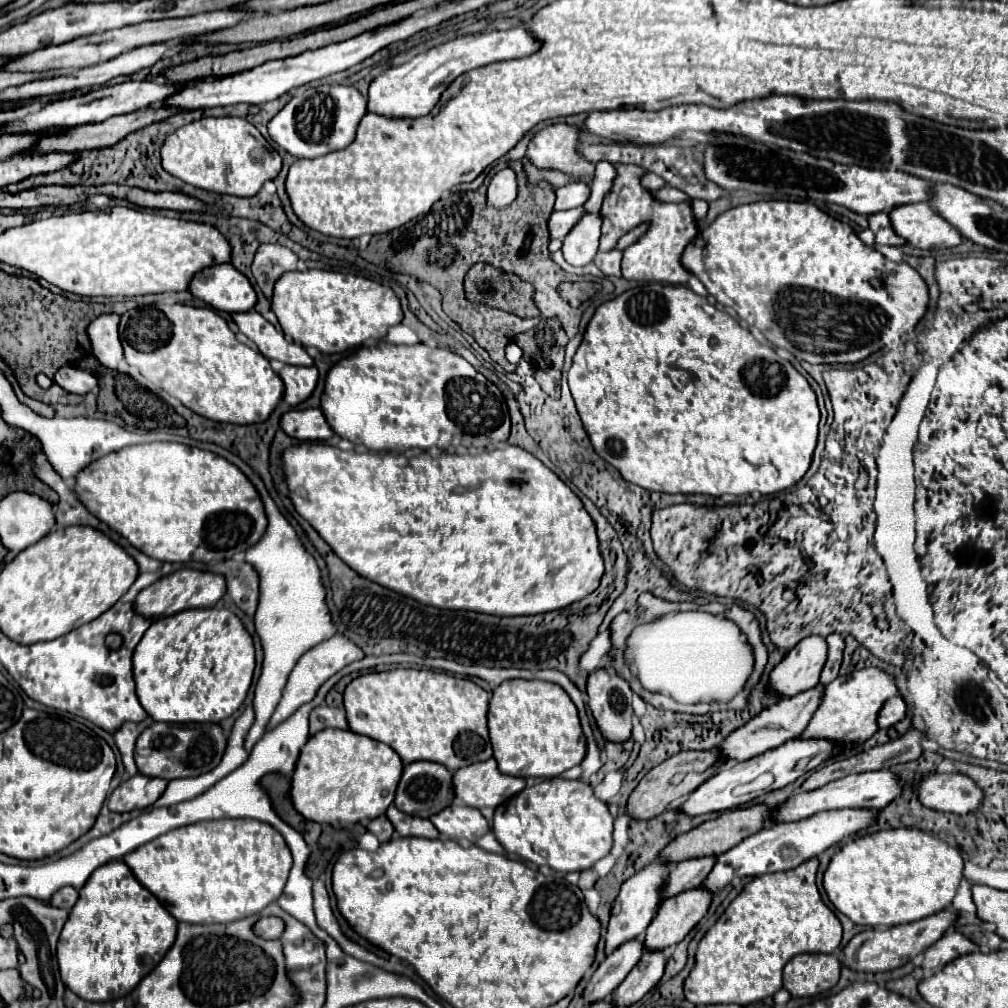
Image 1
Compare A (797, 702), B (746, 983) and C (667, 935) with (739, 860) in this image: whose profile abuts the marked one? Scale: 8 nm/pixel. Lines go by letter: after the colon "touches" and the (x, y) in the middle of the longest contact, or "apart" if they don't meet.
A: apart
B: touches (785, 870)
C: touches (707, 888)

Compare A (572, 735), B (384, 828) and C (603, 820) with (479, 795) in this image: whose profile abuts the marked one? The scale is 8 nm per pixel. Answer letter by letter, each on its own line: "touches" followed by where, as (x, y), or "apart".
A: touches (508, 774)
B: apart
C: touches (514, 795)

